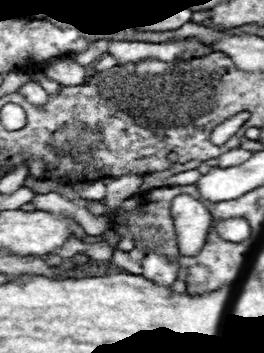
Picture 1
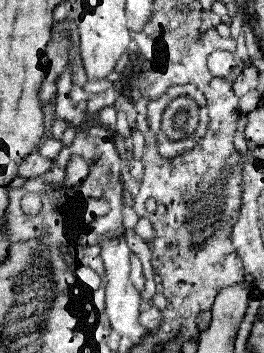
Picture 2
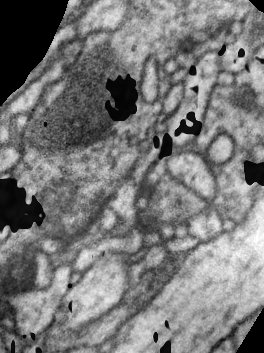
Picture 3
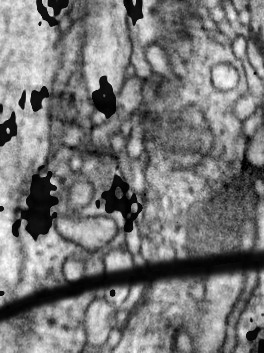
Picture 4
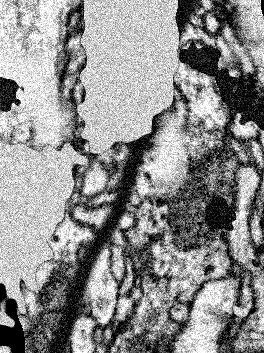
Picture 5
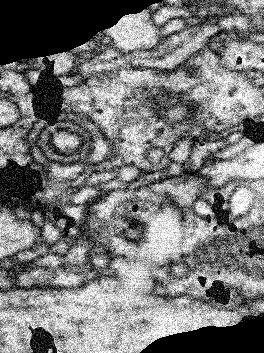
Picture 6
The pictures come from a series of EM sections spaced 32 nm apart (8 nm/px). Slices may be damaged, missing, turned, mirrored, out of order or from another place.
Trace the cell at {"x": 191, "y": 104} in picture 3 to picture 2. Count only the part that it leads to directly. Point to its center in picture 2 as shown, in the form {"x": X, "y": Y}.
{"x": 123, "y": 300}

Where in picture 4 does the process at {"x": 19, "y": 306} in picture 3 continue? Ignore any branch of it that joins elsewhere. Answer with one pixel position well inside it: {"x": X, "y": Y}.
{"x": 144, "y": 24}

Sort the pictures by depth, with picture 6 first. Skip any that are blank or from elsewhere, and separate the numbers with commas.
6, 2, 5, 4, 1, 3

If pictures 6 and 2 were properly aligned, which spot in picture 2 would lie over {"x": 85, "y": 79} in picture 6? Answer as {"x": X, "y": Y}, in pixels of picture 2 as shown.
{"x": 237, "y": 150}

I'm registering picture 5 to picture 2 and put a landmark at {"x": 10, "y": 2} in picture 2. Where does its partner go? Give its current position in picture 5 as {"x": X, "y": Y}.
{"x": 24, "y": 7}

